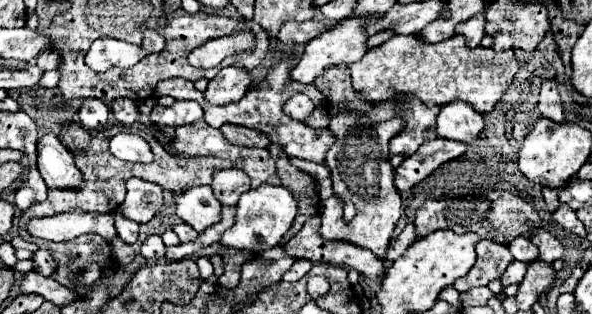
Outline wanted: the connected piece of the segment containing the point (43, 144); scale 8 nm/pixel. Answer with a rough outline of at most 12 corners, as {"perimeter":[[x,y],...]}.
{"perimeter":[[52,132],[38,140],[38,170],[50,188],[80,188],[72,154]]}

